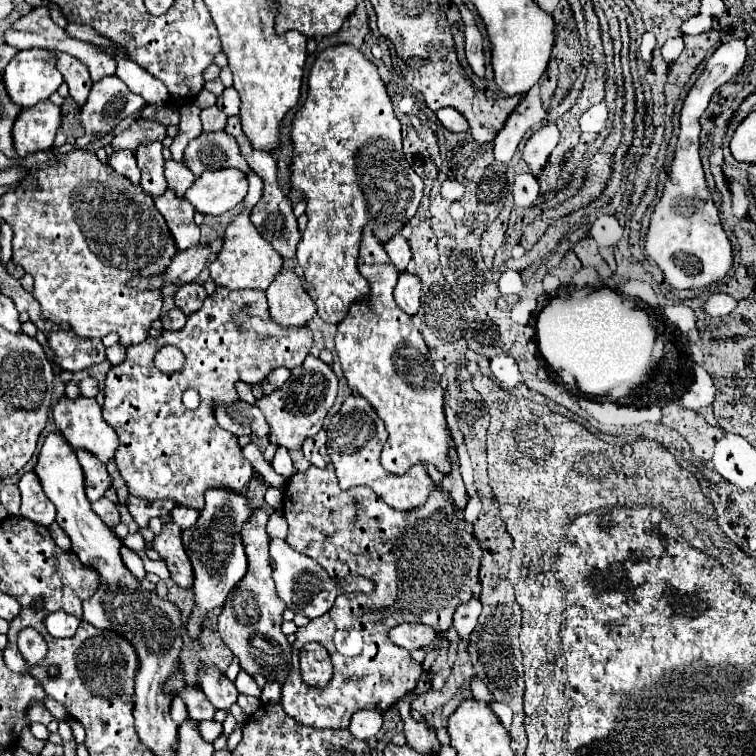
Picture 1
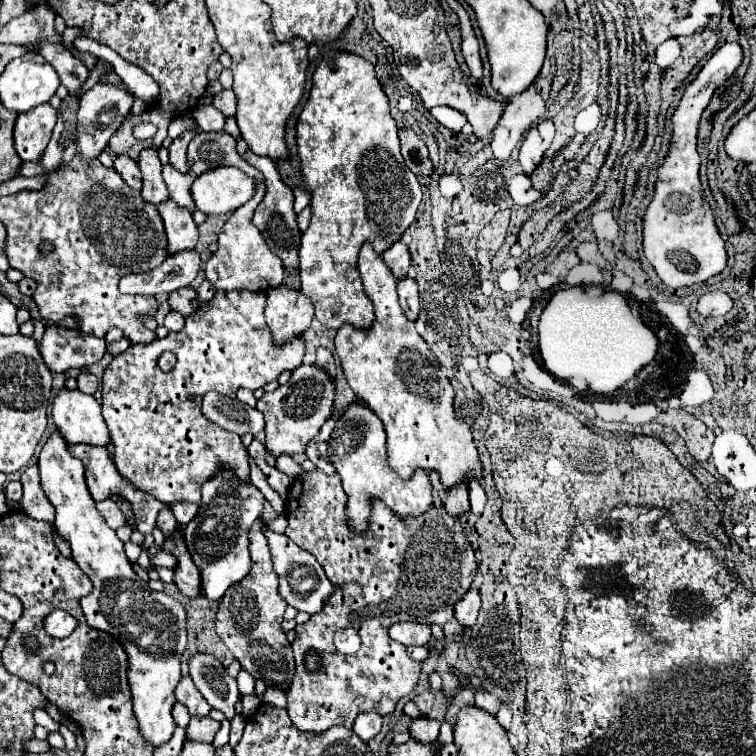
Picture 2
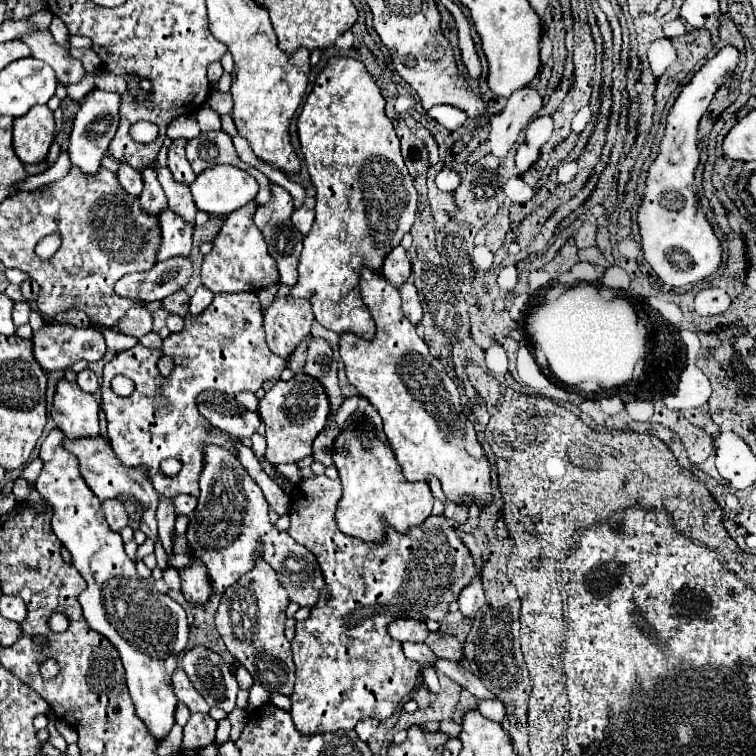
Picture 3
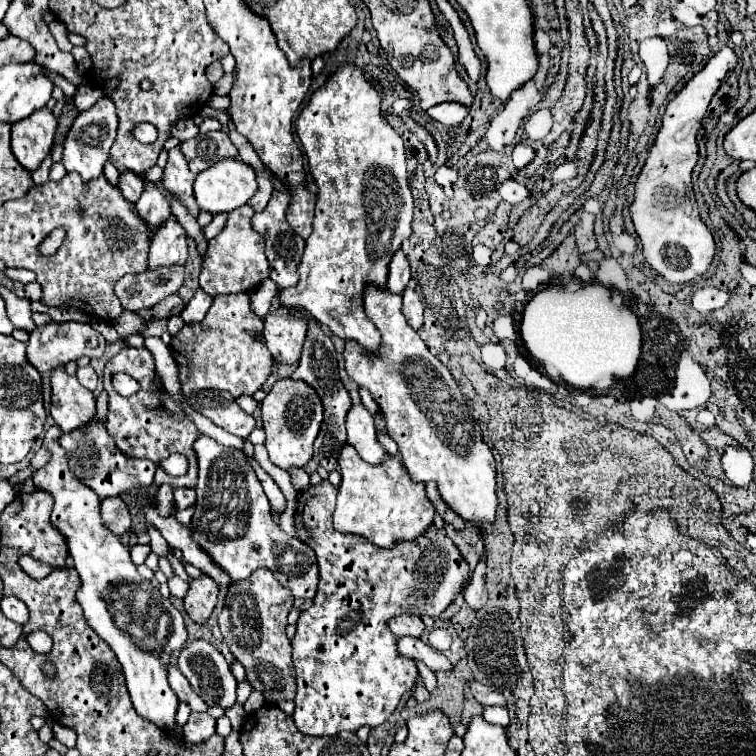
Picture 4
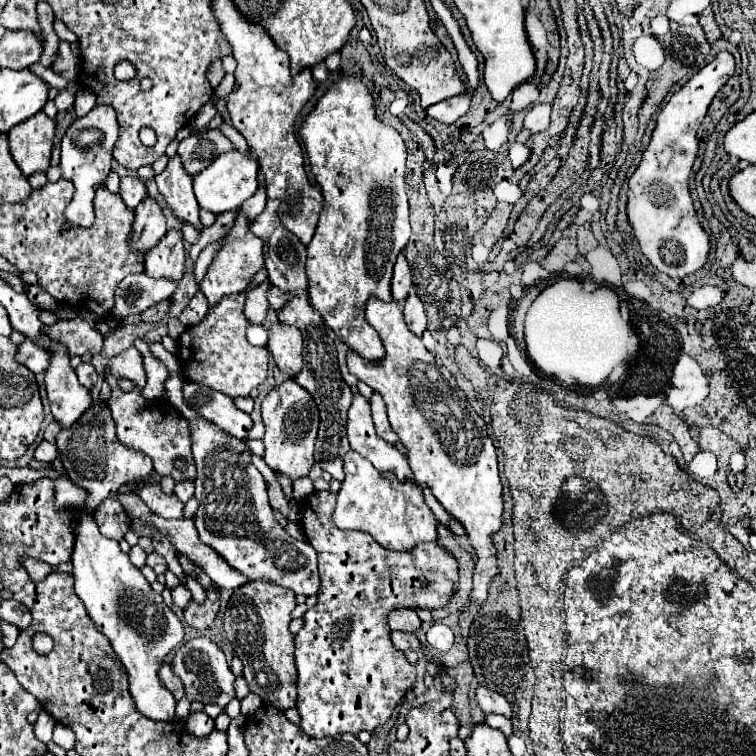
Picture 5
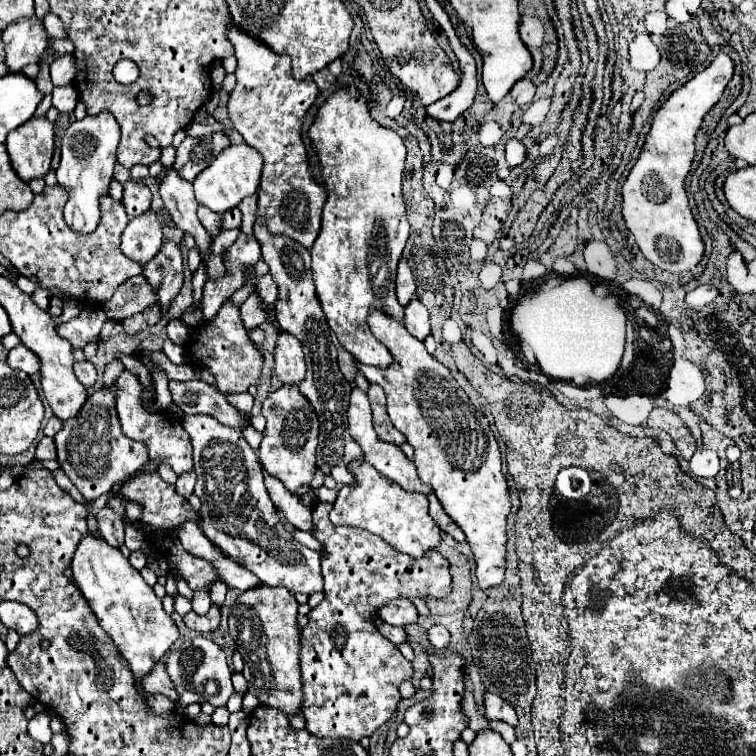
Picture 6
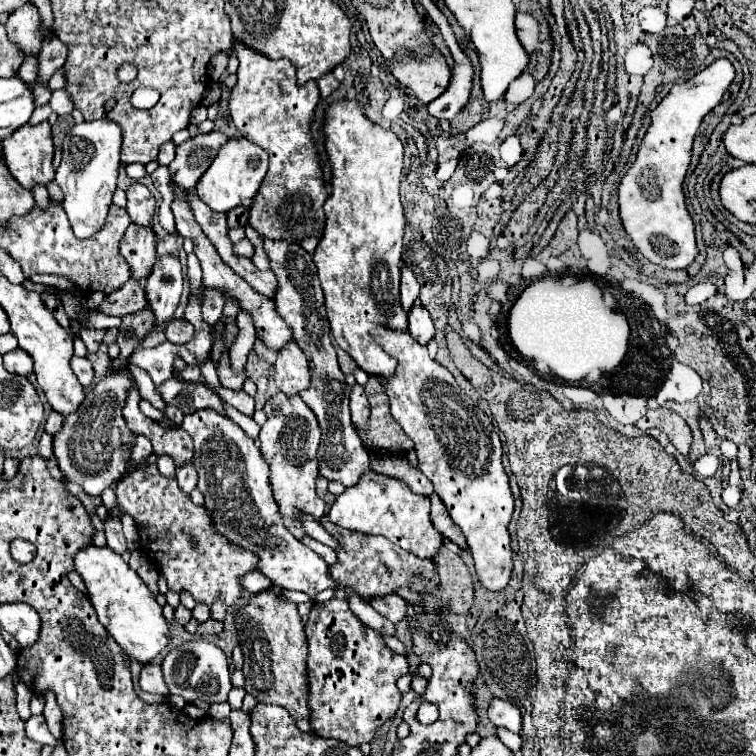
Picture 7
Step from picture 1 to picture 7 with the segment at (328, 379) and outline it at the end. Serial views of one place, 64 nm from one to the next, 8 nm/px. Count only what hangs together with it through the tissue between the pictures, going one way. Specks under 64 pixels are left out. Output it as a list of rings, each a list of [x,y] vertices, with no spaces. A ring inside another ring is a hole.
[[[280,392],[266,402],[264,410],[268,420],[260,430],[258,442],[262,454],[270,464],[270,482],[280,512],[284,518],[298,520],[300,514],[306,514],[312,516],[316,522],[320,522],[327,513],[327,505],[316,494],[316,478],[318,478],[316,450],[320,442],[318,420],[314,412],[310,412],[310,408],[302,402],[300,396],[294,396],[294,400],[290,400],[288,396],[280,396]]]

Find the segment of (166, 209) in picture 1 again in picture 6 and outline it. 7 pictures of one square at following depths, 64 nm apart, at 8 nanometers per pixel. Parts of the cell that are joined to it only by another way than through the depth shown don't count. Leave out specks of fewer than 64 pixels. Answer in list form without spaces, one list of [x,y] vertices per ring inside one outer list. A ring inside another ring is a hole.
[[[166,242],[164,248],[146,264],[144,268],[144,278],[148,284],[158,292],[156,304],[160,306],[162,312],[166,312],[176,294],[182,288],[182,254],[180,248],[174,242]]]

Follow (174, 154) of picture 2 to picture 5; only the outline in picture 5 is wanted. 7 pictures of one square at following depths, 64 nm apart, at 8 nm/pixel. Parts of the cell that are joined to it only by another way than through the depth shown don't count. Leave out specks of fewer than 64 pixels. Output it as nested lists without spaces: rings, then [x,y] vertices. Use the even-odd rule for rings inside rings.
[[[178,156],[170,158],[166,170],[158,174],[158,190],[164,196],[168,208],[172,214],[186,224],[192,224],[198,232],[204,230],[204,226],[198,220],[198,202],[192,192],[192,178],[182,168],[182,162]]]

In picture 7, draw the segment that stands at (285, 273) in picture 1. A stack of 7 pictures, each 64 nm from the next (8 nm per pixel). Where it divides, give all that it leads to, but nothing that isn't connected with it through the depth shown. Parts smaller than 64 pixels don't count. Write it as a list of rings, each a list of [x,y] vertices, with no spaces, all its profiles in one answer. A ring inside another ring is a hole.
[[[290,344],[288,350],[278,354],[274,364],[274,382],[276,388],[286,396],[296,396],[310,388],[308,360],[296,344]]]

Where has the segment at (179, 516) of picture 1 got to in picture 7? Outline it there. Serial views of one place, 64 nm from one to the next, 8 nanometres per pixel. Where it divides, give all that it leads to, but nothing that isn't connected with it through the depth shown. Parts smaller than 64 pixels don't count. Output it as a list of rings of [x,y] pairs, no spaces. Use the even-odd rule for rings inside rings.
[[[186,462],[186,464],[178,466],[178,468],[176,468],[176,480],[178,480],[180,488],[182,488],[186,494],[190,494],[190,492],[196,488],[196,480],[198,480],[194,464],[192,464],[192,462]]]

